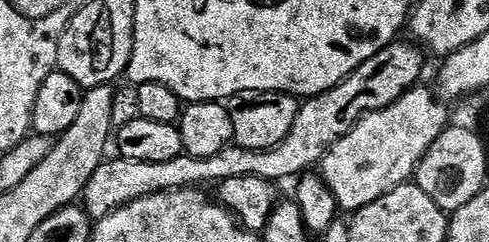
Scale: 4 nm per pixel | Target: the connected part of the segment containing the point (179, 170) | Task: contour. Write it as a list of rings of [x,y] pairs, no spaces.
[[[396,39],[389,47],[377,51],[377,55],[373,55],[373,59],[365,59],[365,63],[361,63],[361,67],[357,67],[357,71],[353,71],[345,80],[337,83],[337,87],[333,87],[316,97],[306,98],[299,106],[297,119],[293,119],[291,133],[285,139],[281,139],[281,143],[275,149],[249,151],[232,143],[217,155],[209,155],[208,157],[188,157],[184,155],[177,159],[169,159],[169,163],[141,163],[137,159],[125,159],[118,155],[112,156],[112,161],[111,158],[104,159],[97,167],[97,171],[93,171],[89,183],[85,183],[81,198],[83,209],[92,222],[96,222],[105,219],[105,215],[128,205],[133,199],[141,199],[145,195],[168,193],[174,189],[207,187],[210,181],[218,183],[225,179],[237,179],[241,175],[282,183],[286,177],[295,179],[308,171],[314,170],[322,162],[323,156],[331,150],[333,143],[337,143],[342,137],[349,135],[349,131],[353,131],[353,127],[361,118],[368,117],[370,113],[376,113],[393,103],[397,103],[397,99],[406,95],[408,89],[414,89],[420,84],[419,76],[423,73],[425,53],[418,44],[410,44],[406,45],[403,39]]]

